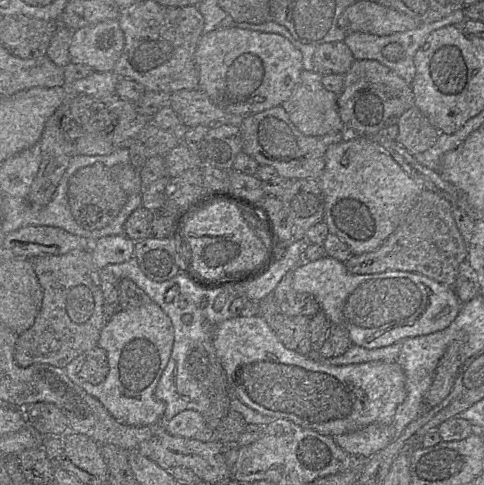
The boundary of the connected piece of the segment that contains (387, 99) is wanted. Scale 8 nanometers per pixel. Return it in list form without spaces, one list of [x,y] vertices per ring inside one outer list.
[[[355,60],[346,74],[344,87],[337,97],[340,118],[348,130],[353,130],[360,136],[374,136],[385,128],[385,121],[390,117],[400,117],[414,106],[414,95],[411,84],[405,82],[394,71],[375,60]]]

